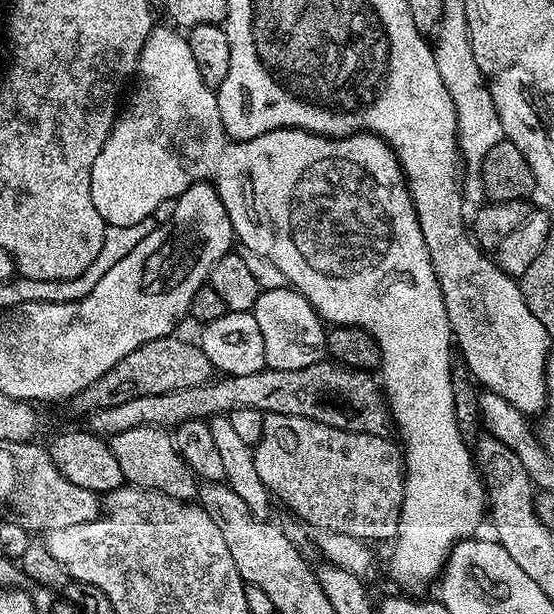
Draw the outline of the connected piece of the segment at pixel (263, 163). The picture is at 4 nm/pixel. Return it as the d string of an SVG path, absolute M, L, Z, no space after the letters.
M153 25L150 36L146 36L146 44L140 53L136 65L134 83L136 87L132 95L123 103L122 109L116 115L116 123L112 131L106 136L106 144L102 144L102 152L94 160L94 168L90 176L90 192L94 200L94 208L104 217L108 226L129 226L138 224L144 218L152 218L155 210L163 202L171 203L179 198L181 192L193 182L207 180L216 187L216 195L222 200L226 212L230 216L233 235L238 239L240 246L250 248L250 252L258 252L258 256L266 256L274 268L282 271L286 276L288 286L299 290L302 296L312 305L313 311L325 323L332 326L357 326L366 331L380 349L380 365L378 367L378 381L383 389L384 397L388 399L388 410L392 413L395 429L400 430L402 447L402 461L404 464L404 495L398 516L398 528L395 538L391 539L392 551L388 554L388 574L401 591L424 590L428 585L439 579L448 554L458 542L471 538L477 533L480 521L486 518L486 487L481 474L476 467L476 460L469 443L462 440L462 432L458 432L458 424L454 420L454 392L452 391L452 360L454 357L454 339L450 320L446 316L446 304L442 300L442 288L436 279L436 273L430 260L430 252L426 248L426 240L422 236L422 228L418 224L416 209L412 198L408 195L408 183L404 180L404 171L400 169L400 161L392 147L376 134L361 132L349 134L347 138L326 138L323 134L312 134L308 130L271 130L257 138L245 142L230 140L228 133L222 128L222 120L218 112L216 90L207 86L198 73L198 64L194 64L194 56L190 53L190 44L187 37L179 29L171 25Z

